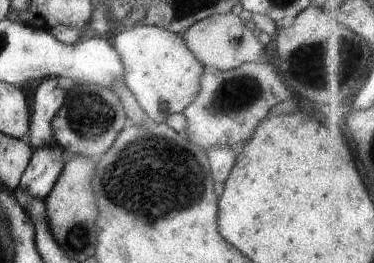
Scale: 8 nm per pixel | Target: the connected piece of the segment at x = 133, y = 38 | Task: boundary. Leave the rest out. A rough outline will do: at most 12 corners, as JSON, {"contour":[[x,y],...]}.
{"contour":[[115,30],[125,85],[163,122],[199,96],[207,70],[181,33]]}

